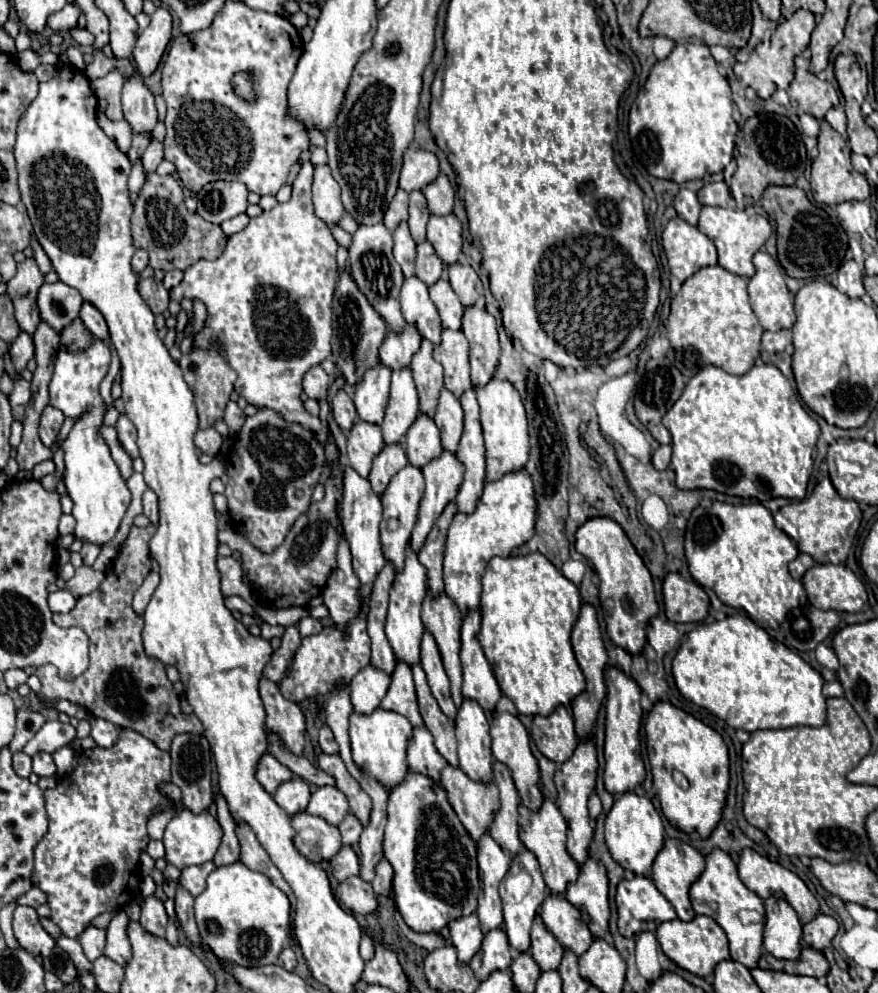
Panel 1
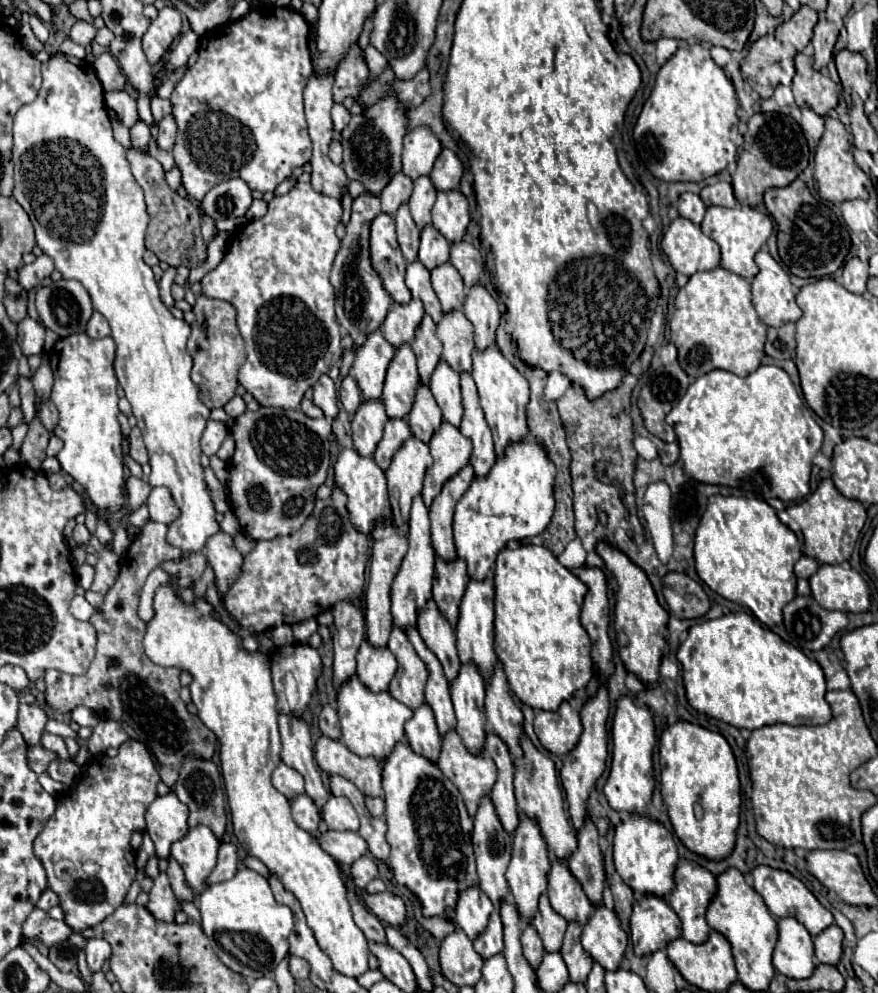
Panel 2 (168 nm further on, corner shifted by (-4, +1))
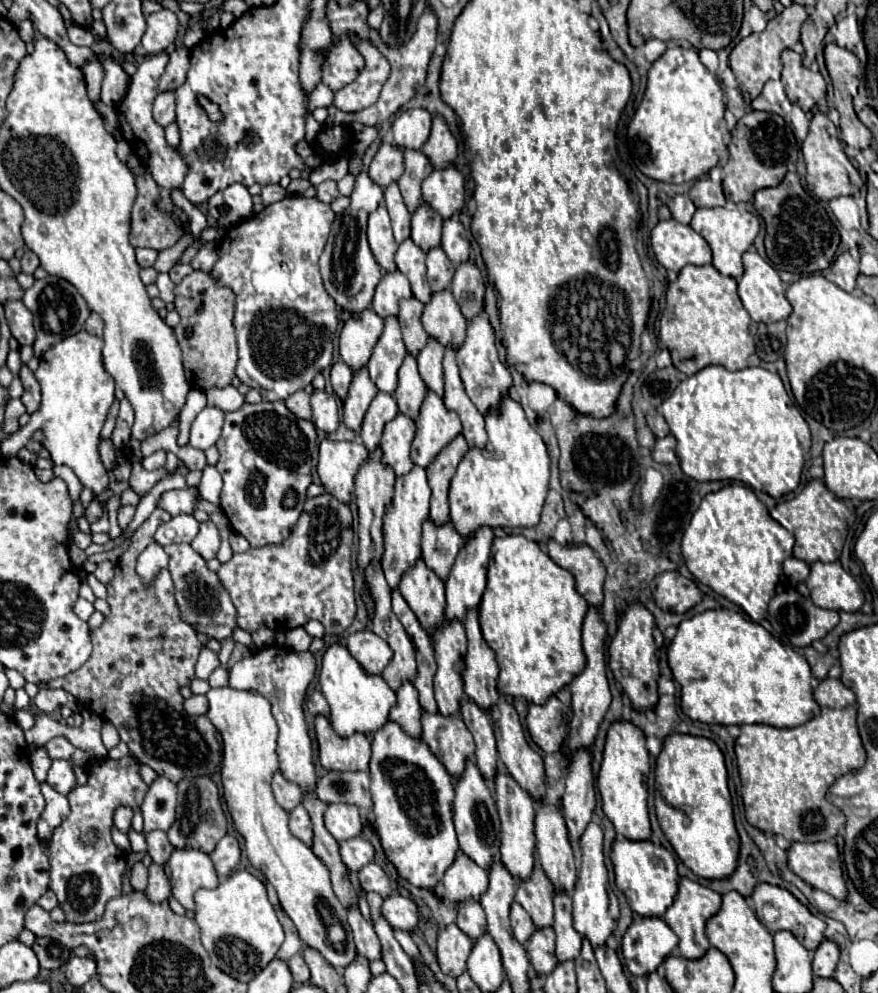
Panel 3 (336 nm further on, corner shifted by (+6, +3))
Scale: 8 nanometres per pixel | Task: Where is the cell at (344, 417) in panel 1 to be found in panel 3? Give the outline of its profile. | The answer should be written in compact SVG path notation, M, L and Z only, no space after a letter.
M338 361L332 371L330 371L330 383L332 383L332 389L334 393L344 401L346 395L348 395L348 389L350 389L350 383L352 383L352 377L354 373L348 369L346 363Z

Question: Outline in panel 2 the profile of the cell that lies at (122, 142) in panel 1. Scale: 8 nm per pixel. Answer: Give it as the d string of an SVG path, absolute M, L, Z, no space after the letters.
M128 149L126 155L132 165L132 173L146 195L146 205L148 205L148 215L150 215L150 225L148 225L148 233L146 233L146 249L150 249L160 261L166 261L172 267L184 265L184 267L192 269L192 267L202 265L206 261L206 247L204 247L204 241L200 235L198 209L190 203L190 199L180 197L176 191L172 191L166 185L164 169L156 159L152 159L136 149Z

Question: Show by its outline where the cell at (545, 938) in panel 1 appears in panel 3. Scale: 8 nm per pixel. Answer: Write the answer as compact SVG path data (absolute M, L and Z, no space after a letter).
M536 863L532 877L528 881L520 881L518 891L516 891L516 901L532 917L532 923L536 929L552 927L552 923L554 923L552 899L554 899L552 885L550 885L548 877L544 875L542 867Z

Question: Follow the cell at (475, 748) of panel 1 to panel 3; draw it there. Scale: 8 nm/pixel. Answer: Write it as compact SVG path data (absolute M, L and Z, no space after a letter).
M444 621L444 627L434 635L434 651L438 671L434 677L436 703L442 715L458 715L464 699L462 671L466 655L466 633L462 623Z

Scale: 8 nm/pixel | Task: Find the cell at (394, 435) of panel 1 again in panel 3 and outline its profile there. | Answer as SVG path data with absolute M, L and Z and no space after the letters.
M390 317L384 321L384 333L378 339L372 357L368 361L370 379L378 387L378 391L392 395L396 391L398 383L398 369L406 357L400 325L396 317Z

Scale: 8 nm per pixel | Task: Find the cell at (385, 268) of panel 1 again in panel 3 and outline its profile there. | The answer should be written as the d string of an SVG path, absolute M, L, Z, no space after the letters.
M384 203L374 213L370 213L366 233L368 233L368 243L370 243L370 249L372 249L372 255L376 257L380 269L384 273L394 273L396 271L394 255L396 255L398 243L392 237L390 217L386 213Z

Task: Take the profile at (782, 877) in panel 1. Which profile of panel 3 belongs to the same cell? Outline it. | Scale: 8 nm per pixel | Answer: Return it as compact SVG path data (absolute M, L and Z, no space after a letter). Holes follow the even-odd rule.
M758 883L750 895L750 901L754 903L754 911L758 919L774 933L778 929L788 929L794 933L794 937L810 951L814 951L820 941L824 939L826 921L818 919L804 907L788 889L770 885L770 883ZM770 905L778 911L776 921L764 919L764 907Z

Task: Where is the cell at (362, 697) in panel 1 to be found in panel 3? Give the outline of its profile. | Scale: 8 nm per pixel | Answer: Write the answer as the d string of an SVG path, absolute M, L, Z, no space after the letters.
M370 629L352 633L346 639L346 647L368 675L380 675L392 659L392 649L388 647L388 643Z

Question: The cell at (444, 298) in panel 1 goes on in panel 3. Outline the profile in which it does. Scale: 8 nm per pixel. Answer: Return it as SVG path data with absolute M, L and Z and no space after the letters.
M434 247L426 255L426 271L432 293L440 293L450 287L452 277L456 273L456 265L446 257L446 253L442 253L442 247Z

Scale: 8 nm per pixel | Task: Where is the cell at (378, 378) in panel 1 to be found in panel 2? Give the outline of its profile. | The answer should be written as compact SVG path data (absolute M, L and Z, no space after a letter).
M380 329L368 335L368 339L358 349L354 349L352 369L364 399L382 397L384 375L392 357L394 357L394 347L384 339Z

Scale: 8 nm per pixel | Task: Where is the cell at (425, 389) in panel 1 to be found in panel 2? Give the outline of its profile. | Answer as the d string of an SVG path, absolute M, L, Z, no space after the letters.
M430 315L422 317L410 345L412 345L416 359L418 359L420 379L428 385L428 379L430 379L430 375L432 375L432 371L438 365L440 355L442 355L442 343L436 337L436 325L434 325Z

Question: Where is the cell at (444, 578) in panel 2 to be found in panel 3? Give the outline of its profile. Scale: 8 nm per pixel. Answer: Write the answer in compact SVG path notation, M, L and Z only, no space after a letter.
M426 521L422 531L422 561L438 575L438 579L448 579L454 559L464 545L466 541L454 531L450 523L436 527Z

